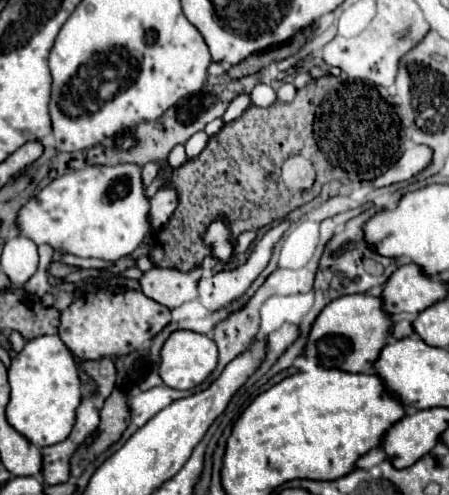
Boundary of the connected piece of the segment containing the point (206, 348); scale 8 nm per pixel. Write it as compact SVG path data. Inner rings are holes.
M179 330L179 332L173 332L167 338L167 342L163 344L161 360L163 362L161 362L159 374L161 374L163 382L175 390L191 390L191 388L199 386L201 382L205 382L207 376L215 370L215 366L217 366L217 344L213 342L211 336L189 332L189 330Z

